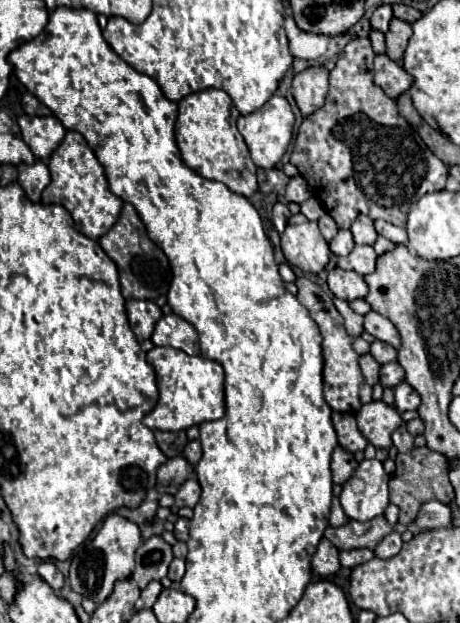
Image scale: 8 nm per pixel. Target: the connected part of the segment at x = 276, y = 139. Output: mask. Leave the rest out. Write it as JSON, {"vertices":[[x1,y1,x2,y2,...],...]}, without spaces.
{"vertices":[[273,95,255,113,237,119,237,129,243,135,243,139,245,139,247,147,249,147,251,159,253,159,253,163,257,167,261,167,261,169,273,169,279,163,279,159,285,155,285,151,287,151,287,147,291,143,293,123,295,123,295,117,293,117,291,105,287,103,285,97,279,97,279,95]]}

